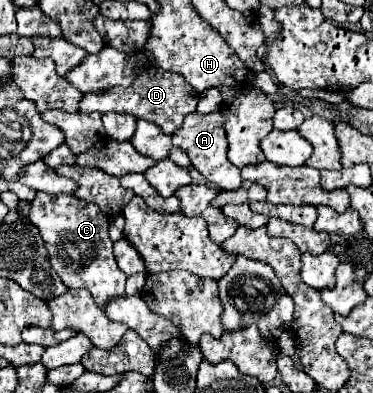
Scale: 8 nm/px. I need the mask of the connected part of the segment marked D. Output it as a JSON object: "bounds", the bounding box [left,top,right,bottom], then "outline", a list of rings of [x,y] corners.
{"bounds":[79,68,199,134],"outline":[[[149,68],[147,72],[143,72],[141,80],[135,80],[129,88],[111,88],[109,92],[89,92],[83,94],[81,102],[79,102],[79,110],[89,114],[89,112],[127,112],[135,118],[143,118],[149,120],[153,124],[157,124],[165,134],[173,134],[177,132],[177,128],[181,128],[183,118],[187,114],[191,114],[197,106],[199,100],[199,92],[195,88],[189,88],[189,84],[185,84],[183,76],[177,76],[175,72],[165,72],[163,68]]]}

